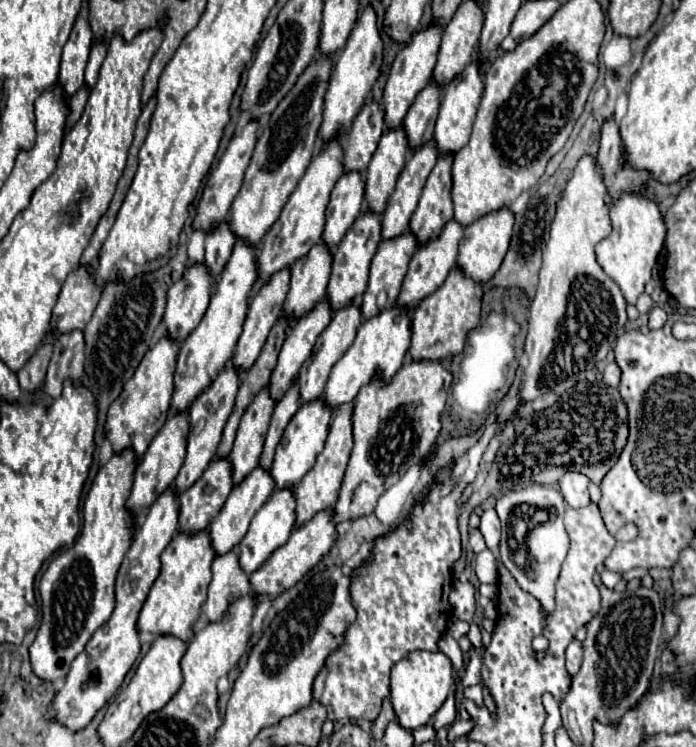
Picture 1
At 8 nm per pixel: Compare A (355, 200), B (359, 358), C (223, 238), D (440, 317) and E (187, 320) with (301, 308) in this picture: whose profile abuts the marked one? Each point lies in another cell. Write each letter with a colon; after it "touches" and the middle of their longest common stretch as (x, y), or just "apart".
A: touches (327, 244)
B: apart
C: apart
D: apart
E: apart

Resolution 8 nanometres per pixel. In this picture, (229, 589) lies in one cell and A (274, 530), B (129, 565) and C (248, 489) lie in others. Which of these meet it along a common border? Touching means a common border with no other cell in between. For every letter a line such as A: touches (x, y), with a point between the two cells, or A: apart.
A: touches (240, 563)
B: apart
C: touches (226, 551)

